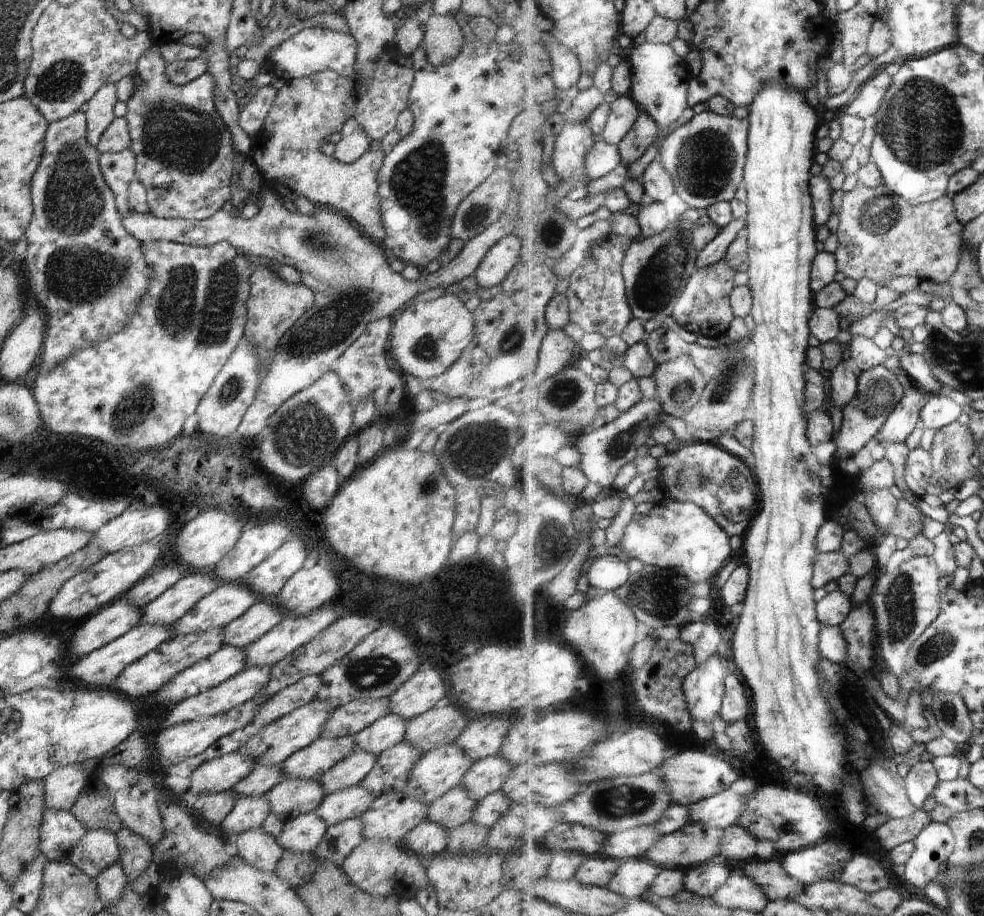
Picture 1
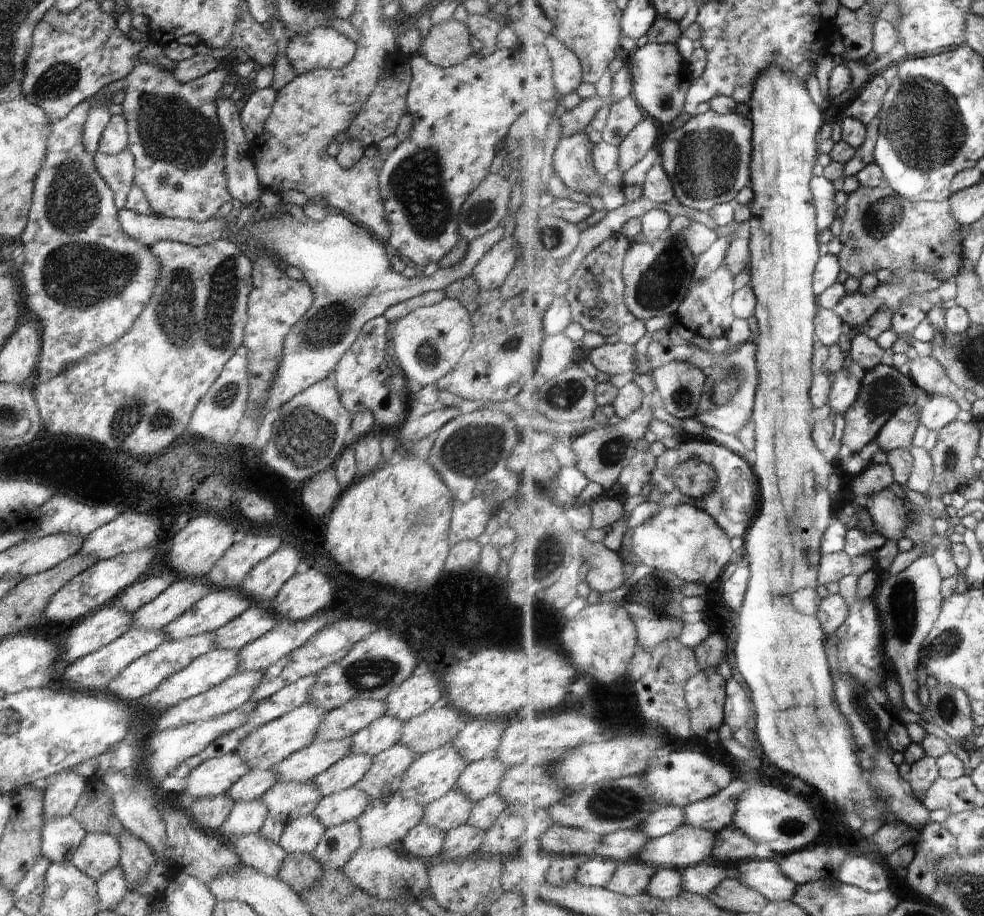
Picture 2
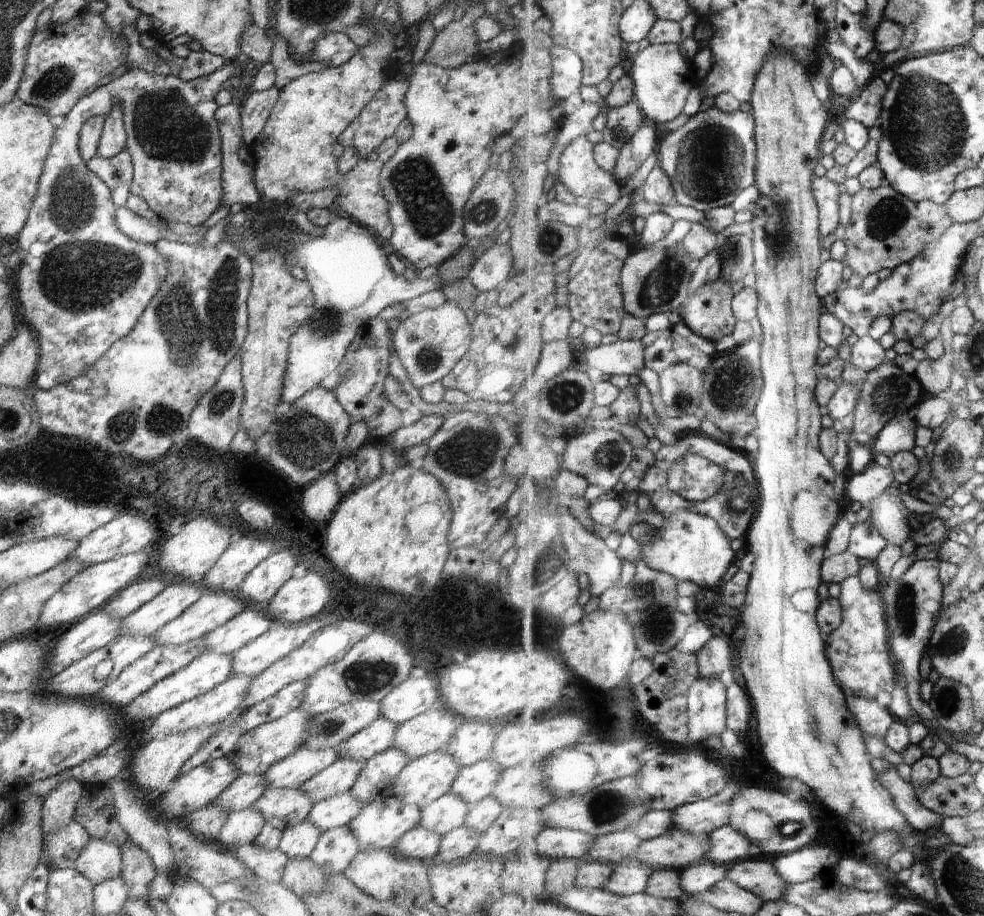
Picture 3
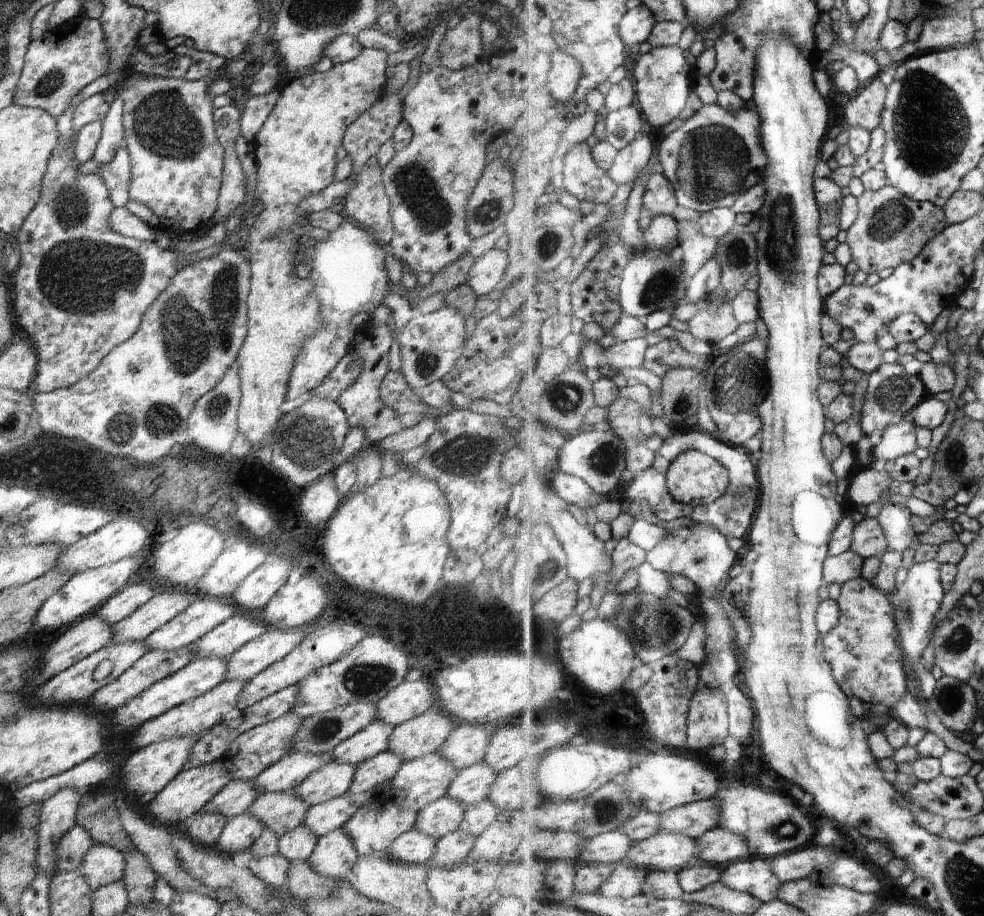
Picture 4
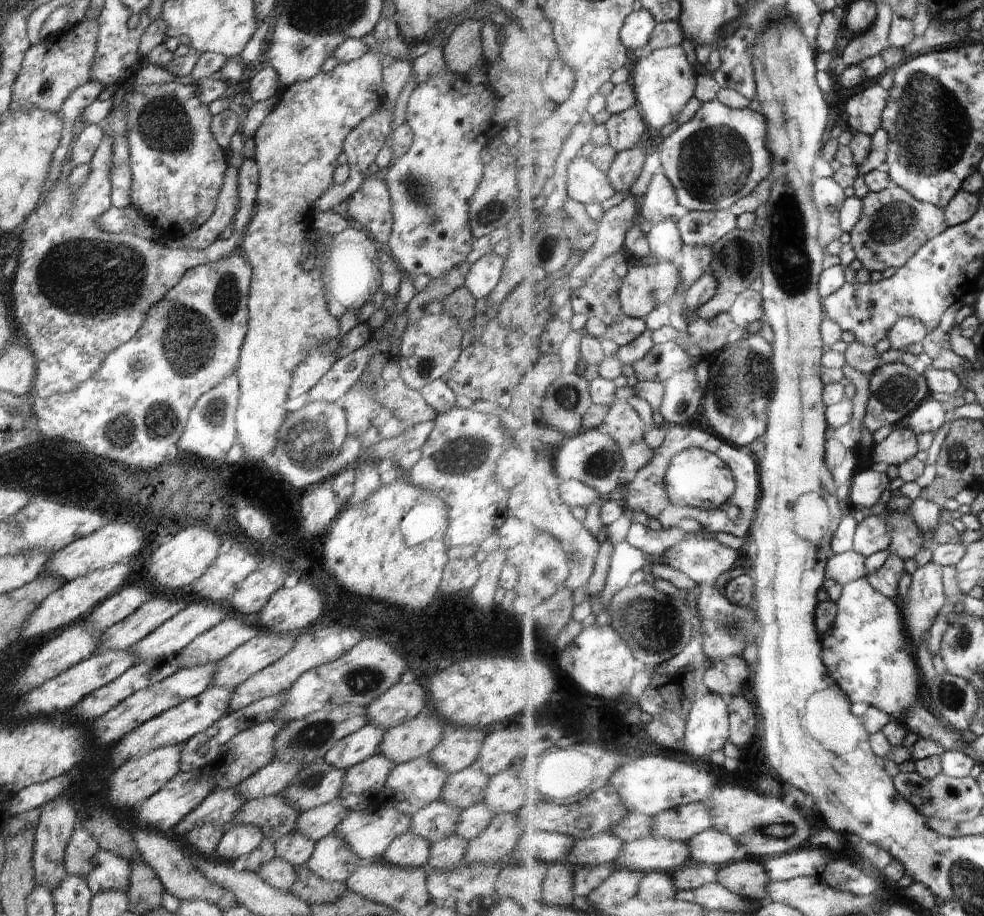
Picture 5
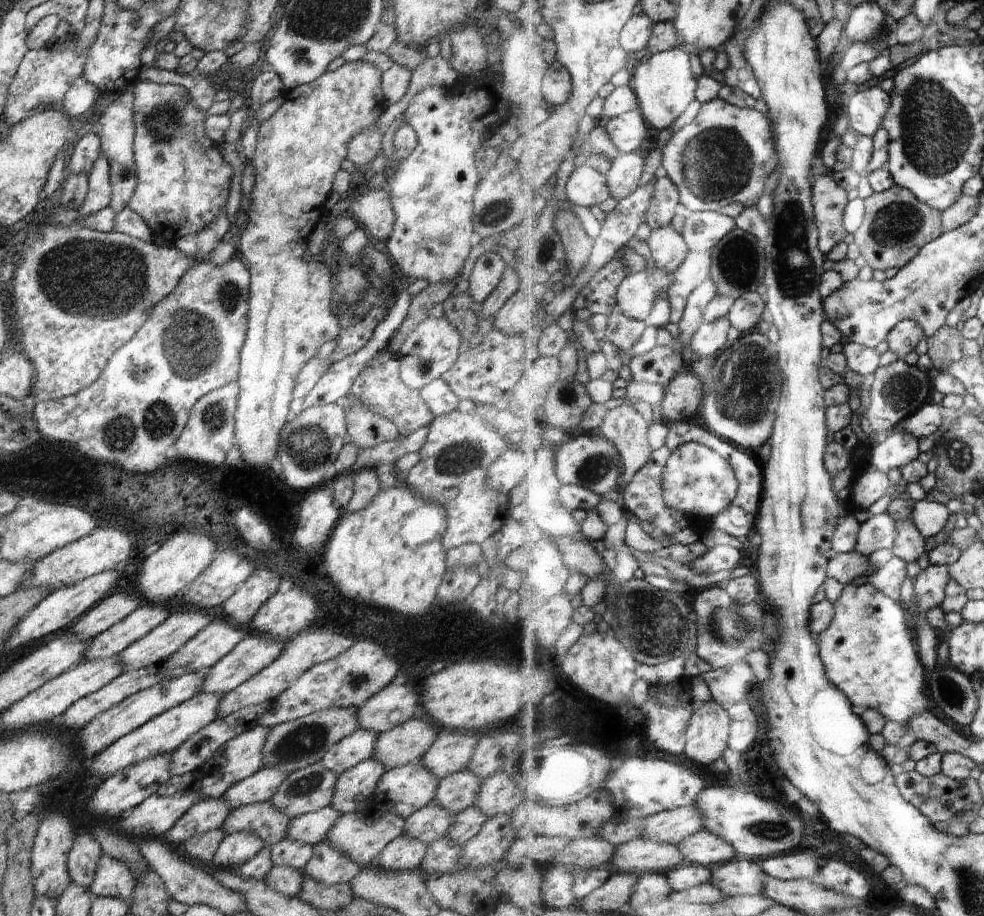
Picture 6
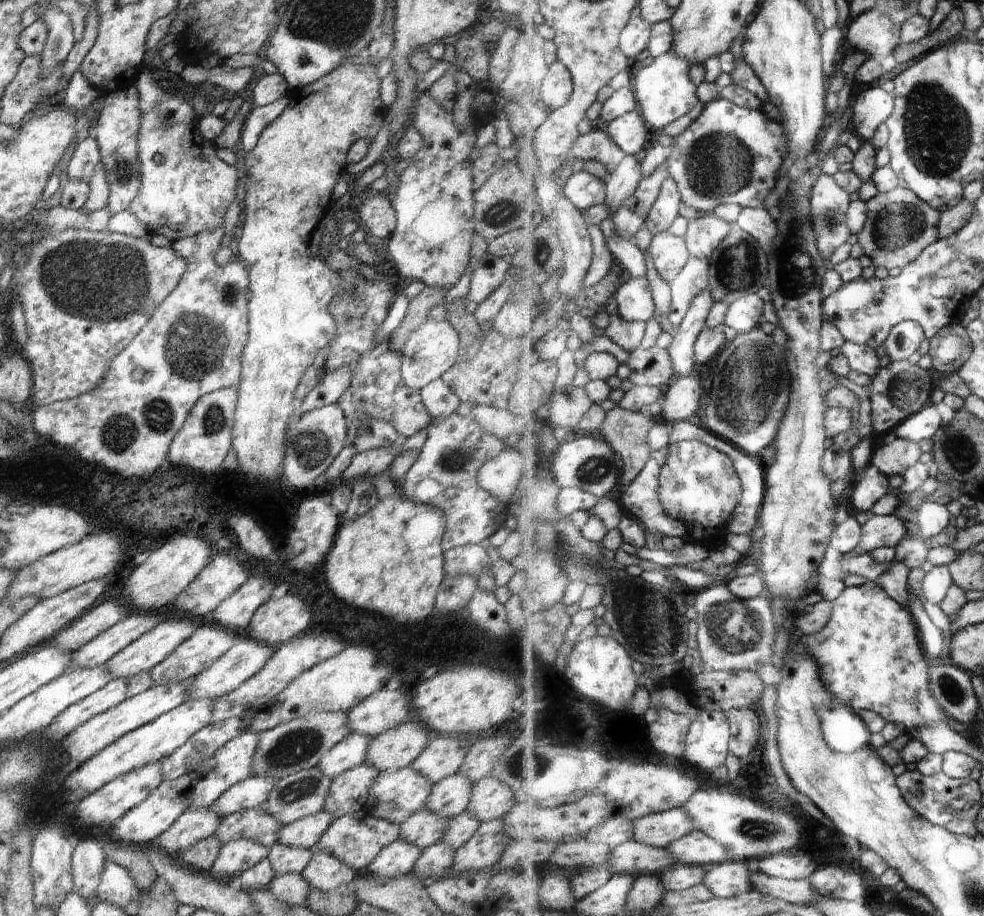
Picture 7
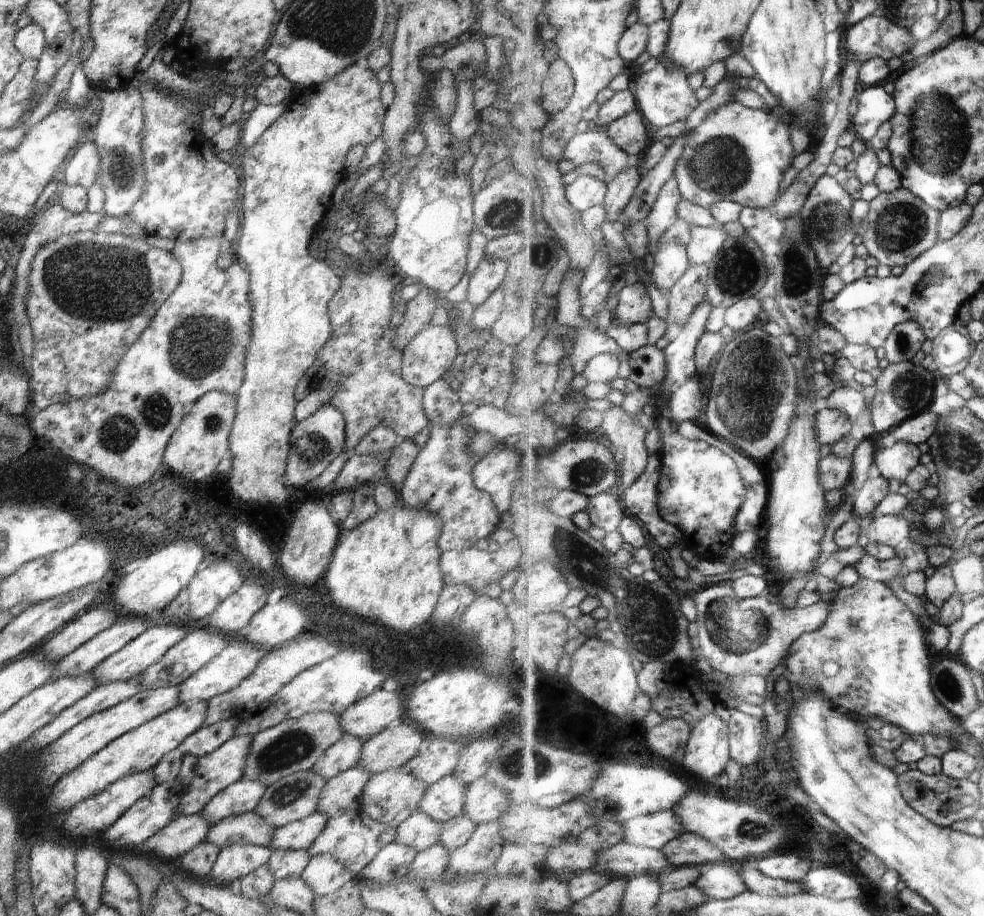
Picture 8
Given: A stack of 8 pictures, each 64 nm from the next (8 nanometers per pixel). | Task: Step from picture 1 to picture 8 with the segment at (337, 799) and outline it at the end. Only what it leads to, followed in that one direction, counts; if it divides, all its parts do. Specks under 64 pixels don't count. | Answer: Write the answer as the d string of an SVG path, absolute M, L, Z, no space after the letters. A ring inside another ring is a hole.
M315 812L286 826L277 827L267 847L270 850L308 850L322 832L327 820L328 817L325 814Z

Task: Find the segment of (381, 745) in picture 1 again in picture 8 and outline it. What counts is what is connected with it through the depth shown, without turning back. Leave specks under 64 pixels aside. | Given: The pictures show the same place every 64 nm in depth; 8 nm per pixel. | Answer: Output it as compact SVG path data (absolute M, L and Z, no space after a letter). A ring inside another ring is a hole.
M344 735L318 757L311 770L327 781L345 770L356 767L364 741L366 740L352 735Z

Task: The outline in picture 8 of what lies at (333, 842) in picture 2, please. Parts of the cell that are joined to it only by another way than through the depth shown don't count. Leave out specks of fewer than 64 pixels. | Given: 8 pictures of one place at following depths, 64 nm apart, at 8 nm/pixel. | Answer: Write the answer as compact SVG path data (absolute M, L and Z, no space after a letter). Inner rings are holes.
M331 854L311 857L299 876L318 896L328 896L354 878Z

